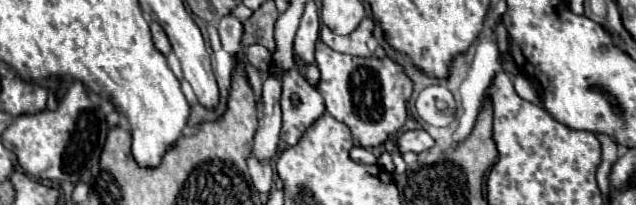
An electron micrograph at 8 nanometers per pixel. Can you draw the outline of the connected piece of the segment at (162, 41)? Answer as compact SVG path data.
M149 22L149 24L151 24L151 34L153 34L153 42L155 42L155 46L167 56L167 54L171 52L171 44L169 44L167 34L163 32L163 28L161 28L157 22Z

